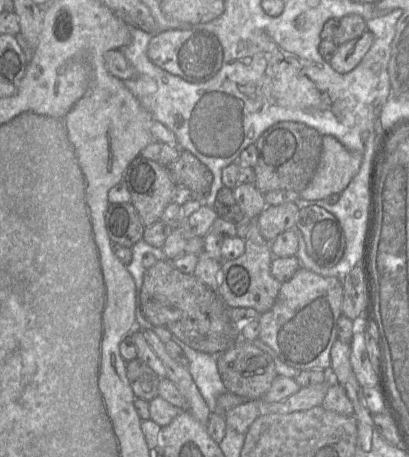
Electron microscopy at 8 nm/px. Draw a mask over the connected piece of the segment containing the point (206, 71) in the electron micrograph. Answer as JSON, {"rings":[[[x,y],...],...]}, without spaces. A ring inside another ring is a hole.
{"rings":[[[165,30],[154,34],[148,46],[148,57],[161,69],[190,83],[203,83],[213,78],[223,64],[223,48],[208,31]]]}

